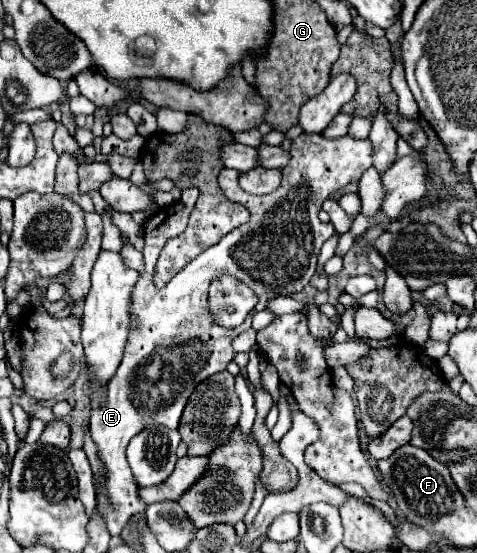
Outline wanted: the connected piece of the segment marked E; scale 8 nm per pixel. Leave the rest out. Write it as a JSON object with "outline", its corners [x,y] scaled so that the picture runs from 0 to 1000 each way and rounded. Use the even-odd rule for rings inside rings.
{"outline":[[[629,242],[612,253],[608,293],[600,315],[579,347],[558,354],[532,354],[499,340],[499,369],[512,369],[528,394],[520,405],[482,420],[465,438],[440,445],[411,463],[390,485],[373,492],[331,524],[319,510],[327,470],[344,441],[382,423],[394,405],[398,380],[415,362],[415,344],[382,344],[377,365],[335,376],[302,405],[302,474],[306,492],[294,499],[277,532],[277,571],[289,582],[289,597],[273,604],[260,633],[260,647],[231,684],[222,702],[193,684],[193,729],[189,745],[189,788],[201,799],[205,825],[218,835],[214,868],[201,875],[205,926],[222,944],[231,969],[252,969],[264,944],[285,926],[302,926],[306,911],[289,904],[289,879],[277,864],[264,807],[268,799],[314,767],[340,763],[352,774],[373,774],[382,741],[407,709],[407,702],[440,684],[449,673],[474,665],[486,651],[486,611],[520,597],[528,568],[558,557],[562,539],[612,535],[629,528],[662,492],[675,441],[704,420],[696,405],[679,405],[667,394],[675,365],[700,347],[717,344],[734,329],[751,329],[755,318],[780,300],[776,253],[742,253],[734,246],[683,253],[671,242]],[[465,499],[491,499],[507,506],[541,535],[541,550],[499,593],[465,593],[440,579],[436,568],[436,517]]]}

